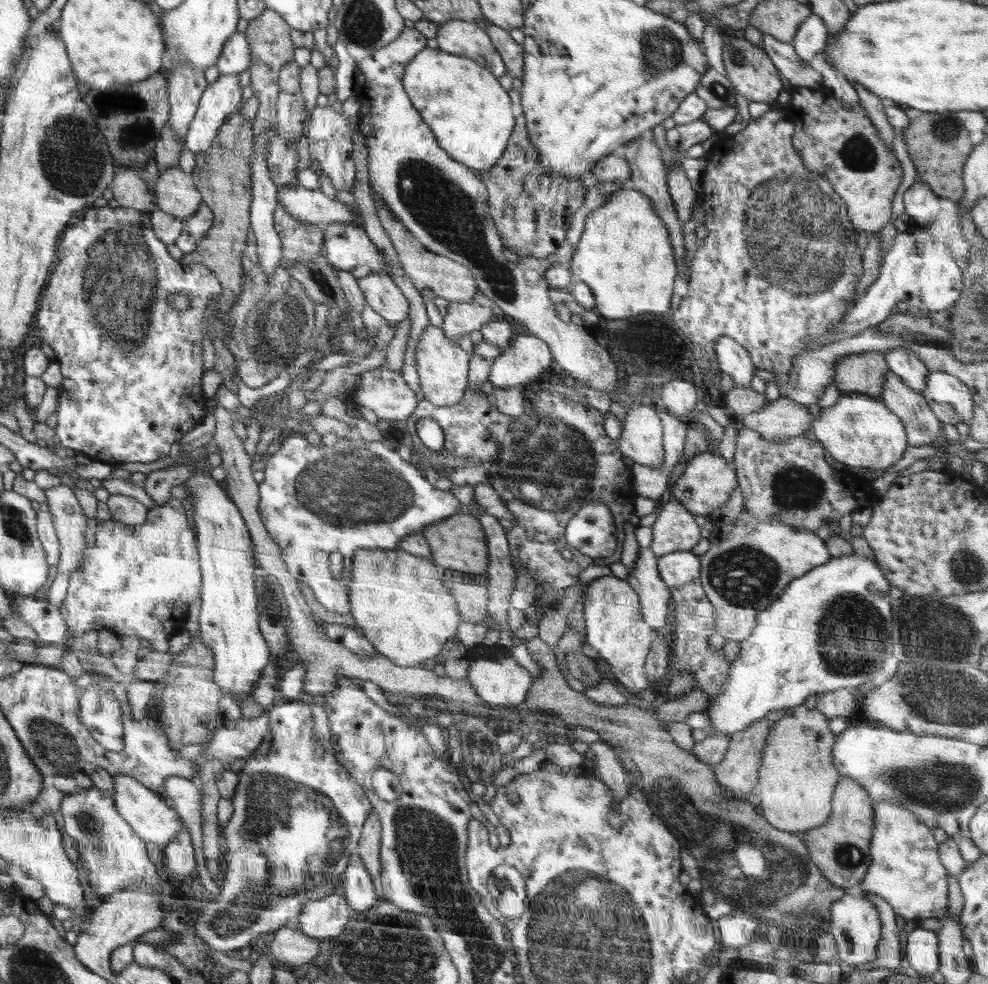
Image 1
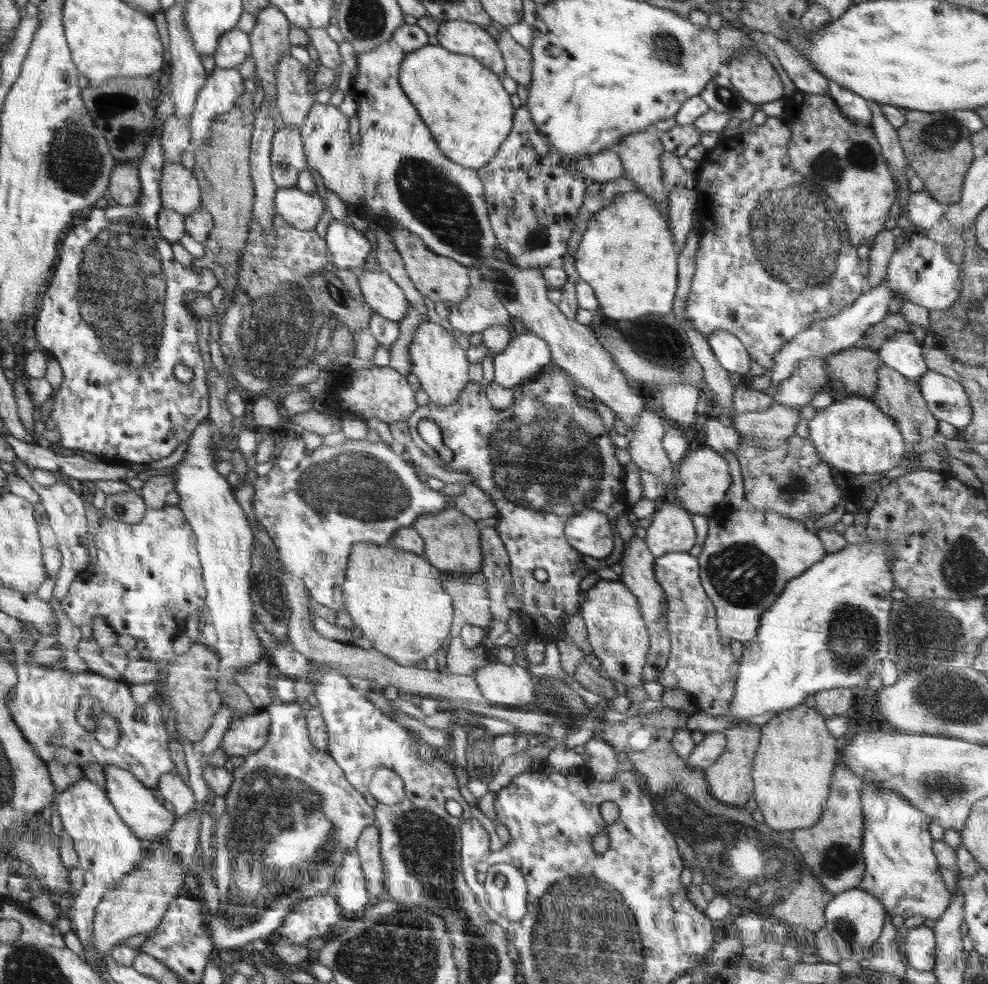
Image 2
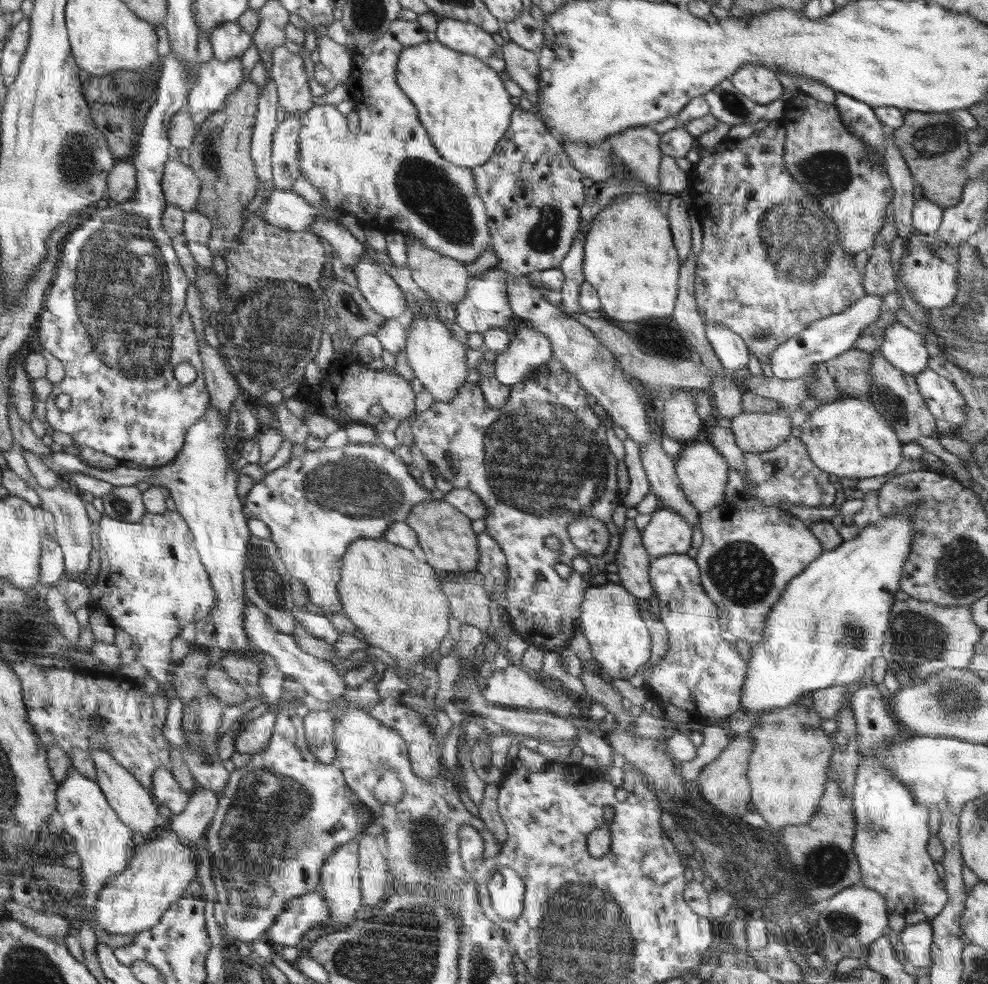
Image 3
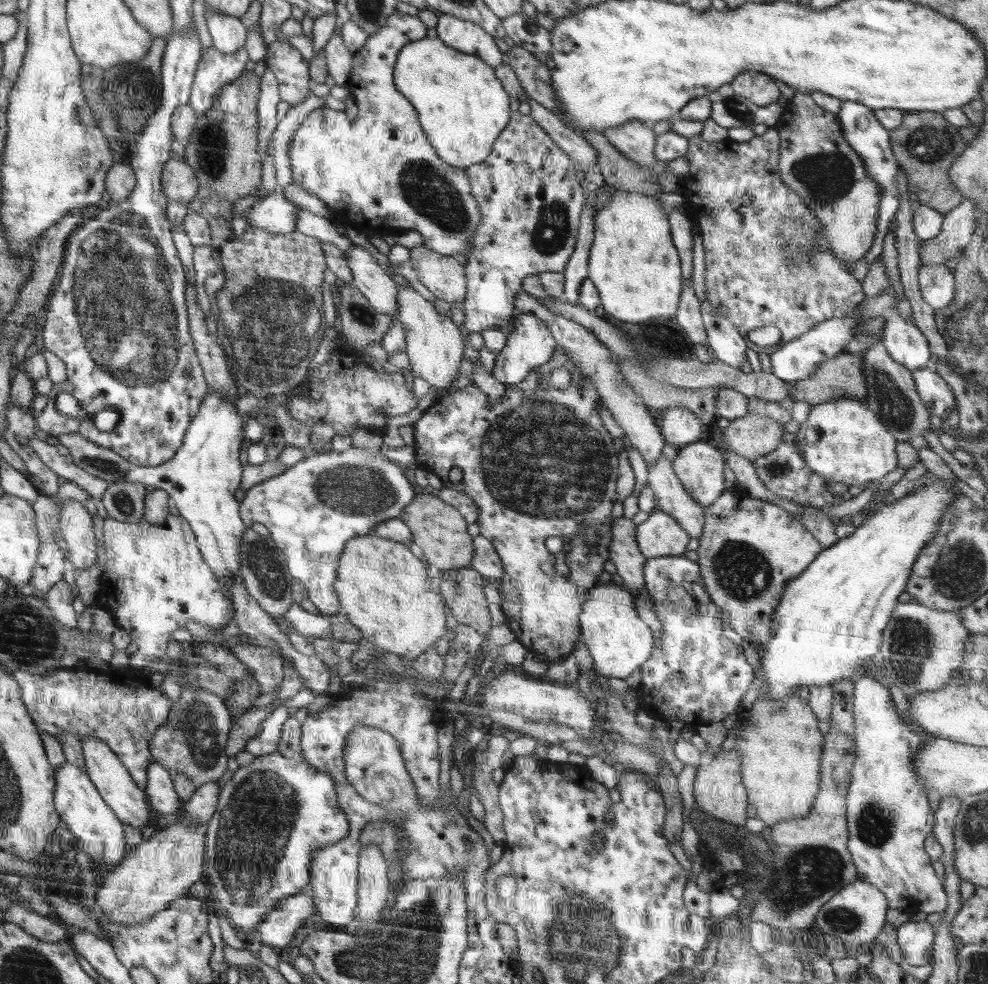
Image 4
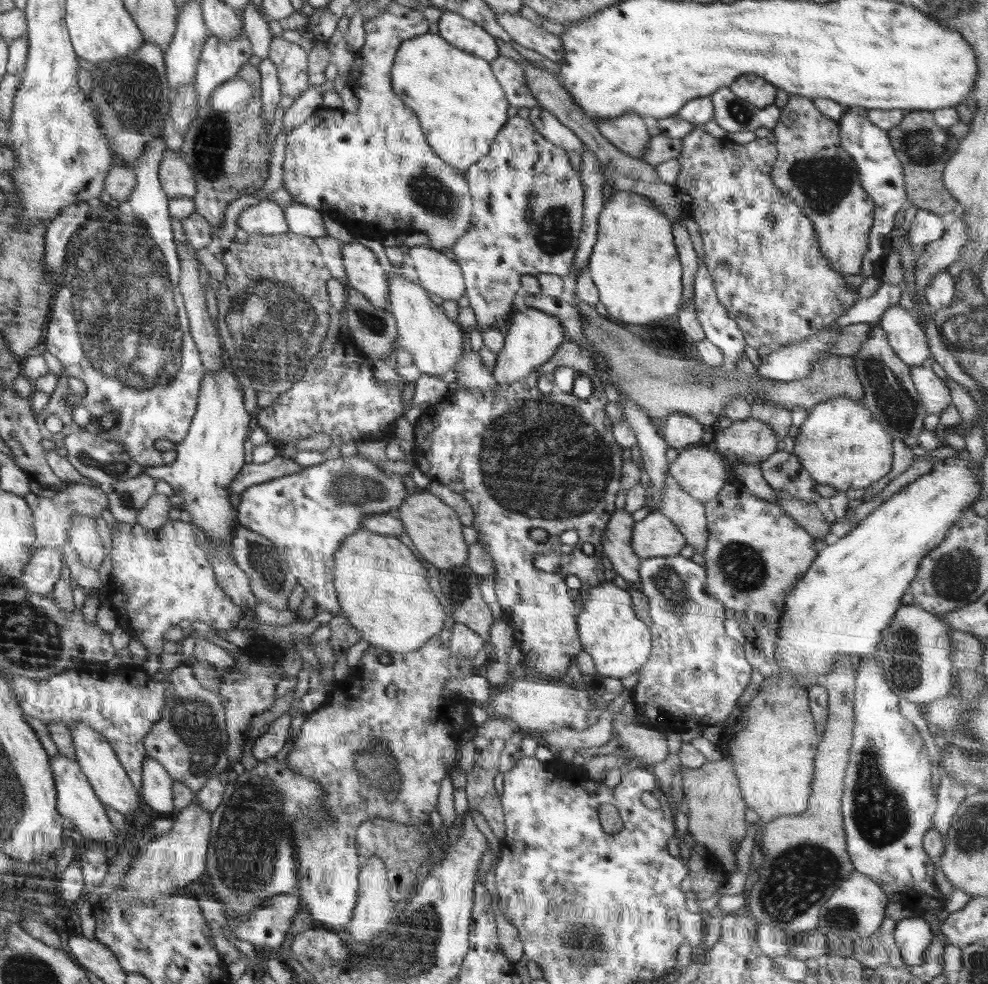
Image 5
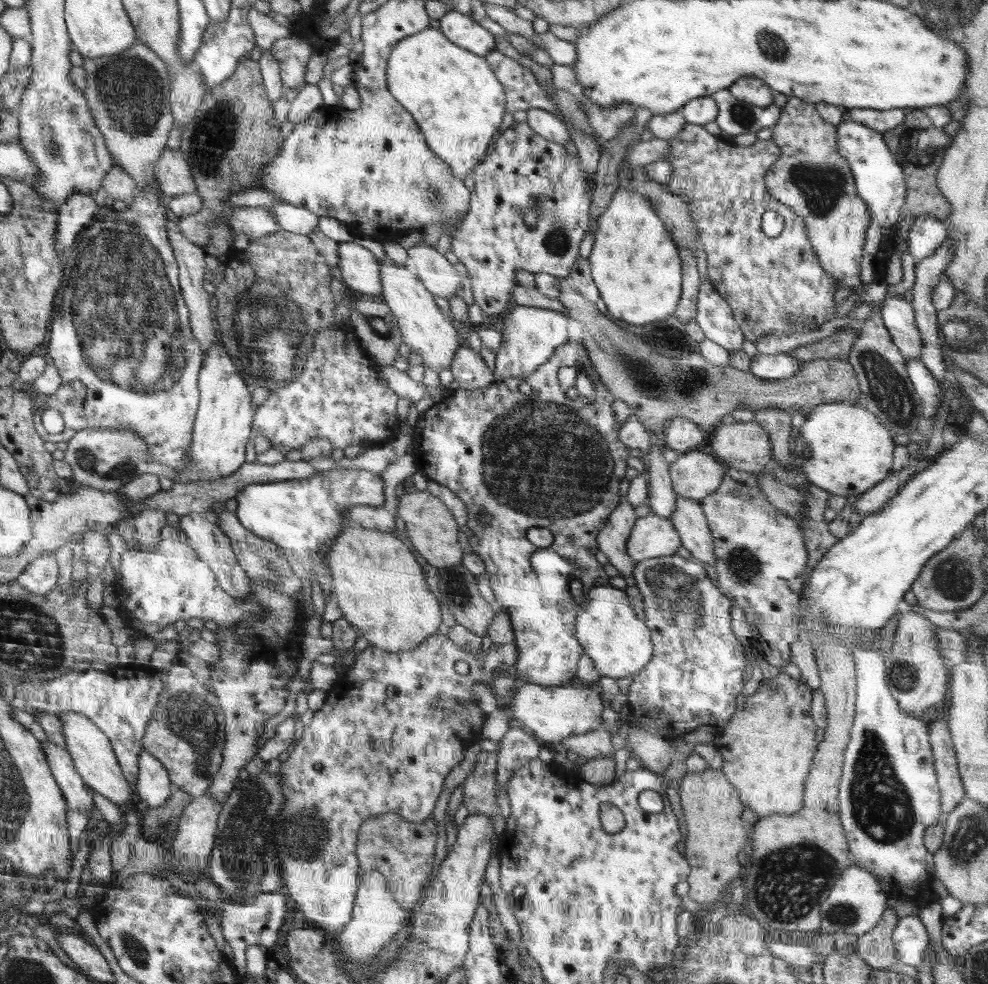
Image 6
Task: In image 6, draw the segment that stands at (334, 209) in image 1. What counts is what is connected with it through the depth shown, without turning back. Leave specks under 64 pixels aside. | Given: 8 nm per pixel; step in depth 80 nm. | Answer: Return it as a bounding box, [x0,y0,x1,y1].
[227,207,282,240]

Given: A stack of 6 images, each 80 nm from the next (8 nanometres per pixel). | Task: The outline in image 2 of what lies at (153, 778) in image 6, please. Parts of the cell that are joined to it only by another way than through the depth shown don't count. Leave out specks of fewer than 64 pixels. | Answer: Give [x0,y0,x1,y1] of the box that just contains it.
[158,772,196,816]

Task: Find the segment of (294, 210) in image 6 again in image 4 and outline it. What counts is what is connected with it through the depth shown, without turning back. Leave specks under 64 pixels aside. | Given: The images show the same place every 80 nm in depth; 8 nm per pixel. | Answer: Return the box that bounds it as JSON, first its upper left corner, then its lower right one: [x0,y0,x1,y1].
[296,209,352,252]

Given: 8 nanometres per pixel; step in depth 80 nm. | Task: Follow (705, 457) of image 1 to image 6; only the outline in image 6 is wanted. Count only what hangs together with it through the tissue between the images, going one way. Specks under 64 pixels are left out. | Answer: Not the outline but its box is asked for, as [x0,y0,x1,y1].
[669,449,726,501]

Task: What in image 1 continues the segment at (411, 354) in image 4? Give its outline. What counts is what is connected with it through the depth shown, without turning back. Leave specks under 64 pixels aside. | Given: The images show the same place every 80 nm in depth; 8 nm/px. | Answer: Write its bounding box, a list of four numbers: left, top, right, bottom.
[415,324,470,406]

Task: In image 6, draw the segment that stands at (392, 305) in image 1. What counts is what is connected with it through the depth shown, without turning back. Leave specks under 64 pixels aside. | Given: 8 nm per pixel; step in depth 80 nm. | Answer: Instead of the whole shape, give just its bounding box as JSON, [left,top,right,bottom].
[338,241,381,296]

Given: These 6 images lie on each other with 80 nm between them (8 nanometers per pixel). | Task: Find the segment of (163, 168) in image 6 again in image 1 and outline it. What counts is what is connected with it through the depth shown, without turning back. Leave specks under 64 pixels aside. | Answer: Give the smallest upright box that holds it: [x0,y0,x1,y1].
[154,166,203,221]

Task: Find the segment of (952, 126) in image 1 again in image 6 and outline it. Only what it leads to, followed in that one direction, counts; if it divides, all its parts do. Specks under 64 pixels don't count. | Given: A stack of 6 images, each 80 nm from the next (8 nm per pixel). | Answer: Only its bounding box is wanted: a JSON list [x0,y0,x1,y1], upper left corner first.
[882,109,954,221]

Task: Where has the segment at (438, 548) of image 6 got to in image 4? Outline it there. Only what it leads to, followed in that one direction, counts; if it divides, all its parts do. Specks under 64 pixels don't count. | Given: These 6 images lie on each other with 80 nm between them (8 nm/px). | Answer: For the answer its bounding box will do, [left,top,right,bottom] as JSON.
[398,494,473,572]

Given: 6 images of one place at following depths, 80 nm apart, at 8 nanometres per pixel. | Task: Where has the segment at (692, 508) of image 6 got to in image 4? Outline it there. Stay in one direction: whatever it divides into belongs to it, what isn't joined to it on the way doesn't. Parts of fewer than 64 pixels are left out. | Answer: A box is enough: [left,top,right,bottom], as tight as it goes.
[648,457,705,538]

